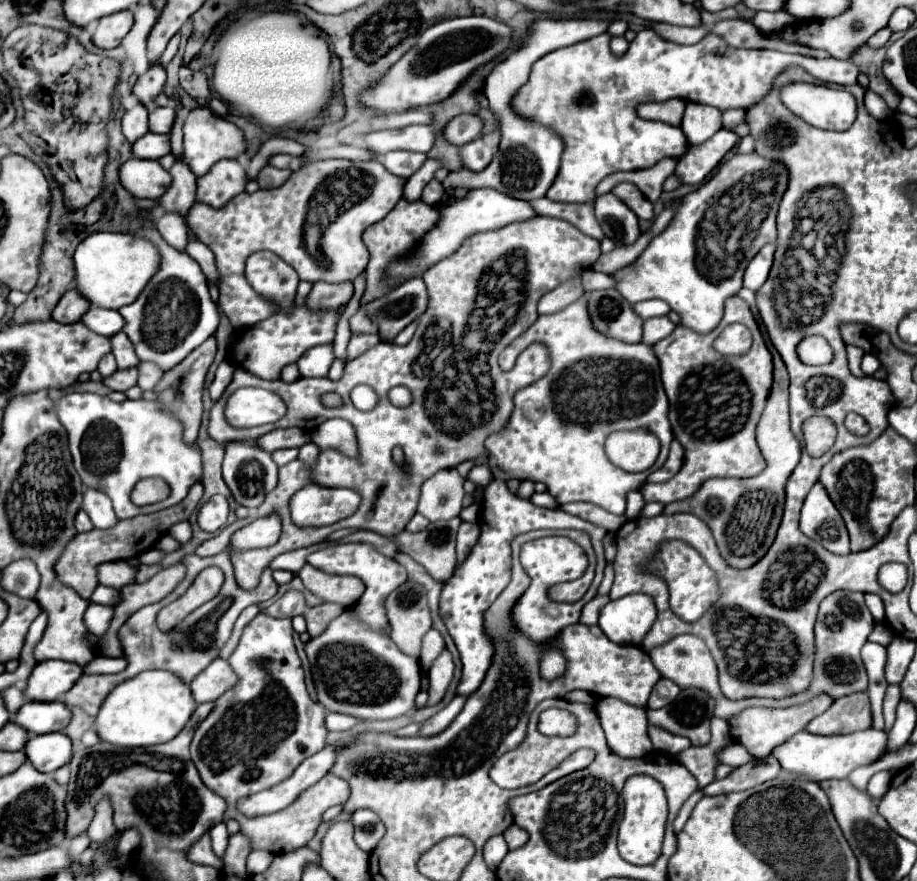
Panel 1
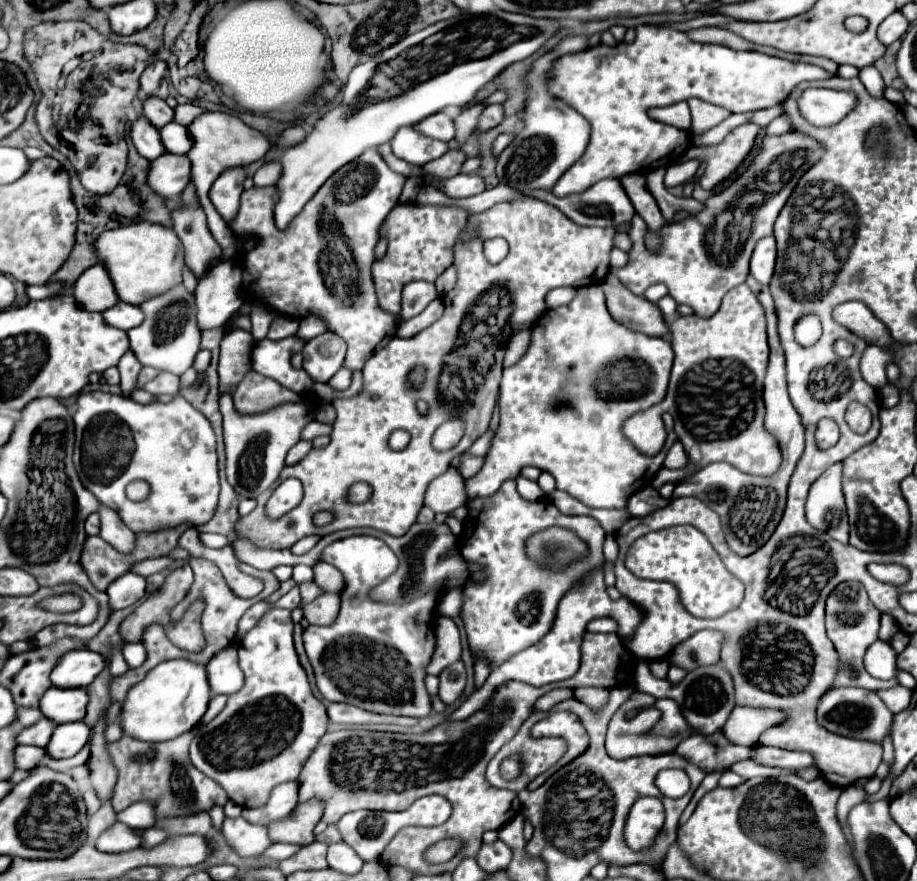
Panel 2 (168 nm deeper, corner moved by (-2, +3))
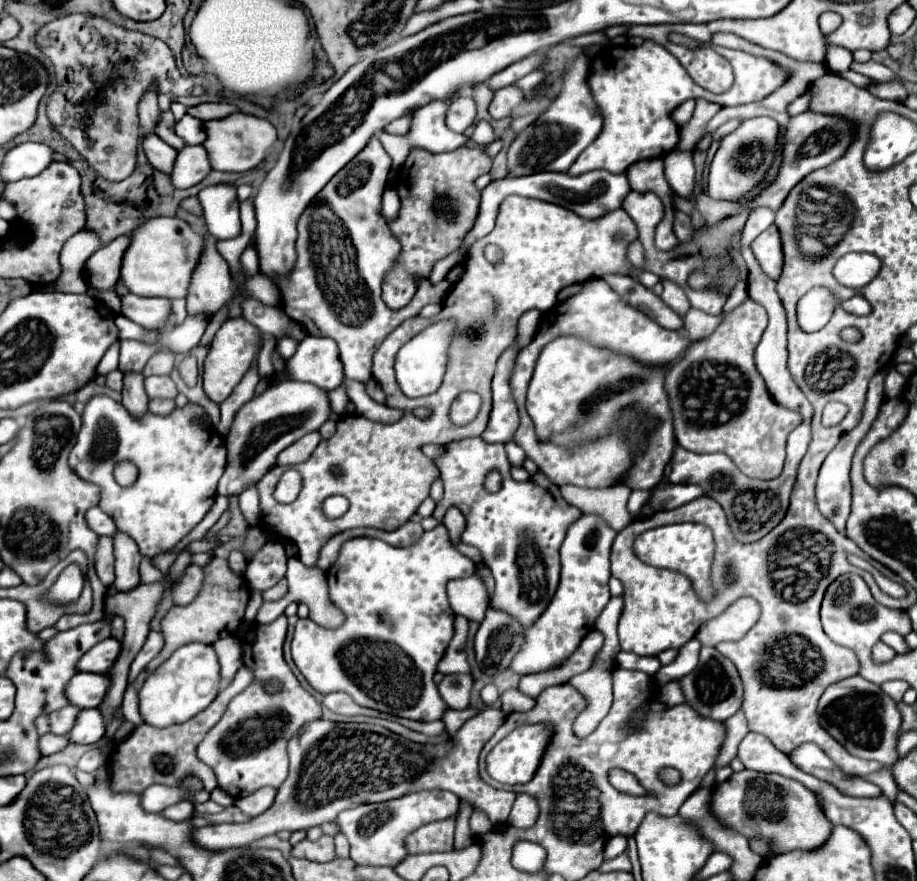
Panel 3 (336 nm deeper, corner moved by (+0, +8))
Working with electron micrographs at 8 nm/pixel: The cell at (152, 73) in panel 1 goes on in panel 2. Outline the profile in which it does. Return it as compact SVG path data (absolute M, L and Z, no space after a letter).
M152 96L152 98L144 100L144 116L150 120L150 124L154 128L160 130L162 126L166 126L168 122L174 120L174 110L158 96Z

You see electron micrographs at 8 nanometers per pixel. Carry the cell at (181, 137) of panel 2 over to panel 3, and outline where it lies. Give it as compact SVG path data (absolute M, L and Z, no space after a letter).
M184 115L176 123L176 135L180 139L184 139L186 145L200 145L200 143L204 143L204 125L200 121L196 121L194 117Z

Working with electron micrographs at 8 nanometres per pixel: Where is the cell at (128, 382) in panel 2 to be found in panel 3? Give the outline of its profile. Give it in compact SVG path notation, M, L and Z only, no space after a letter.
M136 371L124 373L124 389L122 389L122 405L132 411L136 417L148 409L148 395L144 391L144 377Z

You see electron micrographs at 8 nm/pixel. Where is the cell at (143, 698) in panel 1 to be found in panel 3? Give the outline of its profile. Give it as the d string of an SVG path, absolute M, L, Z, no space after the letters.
M192 643L176 649L170 659L166 659L154 673L150 673L138 691L138 705L140 715L144 723L164 729L176 723L186 723L194 715L198 715L202 709L208 707L208 703L214 701L214 697L220 691L220 667L216 665L216 653L212 645L204 643Z

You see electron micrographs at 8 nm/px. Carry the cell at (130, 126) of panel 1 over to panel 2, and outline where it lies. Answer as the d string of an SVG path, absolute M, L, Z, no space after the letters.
M136 118L132 122L132 130L130 130L132 142L136 146L136 150L148 158L150 162L154 158L158 158L158 154L166 154L166 148L162 146L162 138L158 138L158 130L144 118Z

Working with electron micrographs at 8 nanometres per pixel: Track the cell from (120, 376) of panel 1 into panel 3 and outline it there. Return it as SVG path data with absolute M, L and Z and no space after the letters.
M156 353L144 367L144 377L148 375L168 375L174 367L174 353Z

